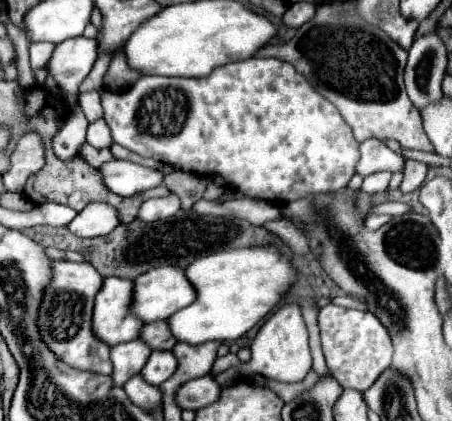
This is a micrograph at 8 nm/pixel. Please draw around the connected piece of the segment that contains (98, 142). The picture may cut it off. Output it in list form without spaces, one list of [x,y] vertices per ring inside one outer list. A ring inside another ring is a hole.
[[[98,120],[88,126],[88,136],[86,142],[90,142],[94,148],[110,148],[112,146],[112,136],[110,128],[106,126],[104,120]]]

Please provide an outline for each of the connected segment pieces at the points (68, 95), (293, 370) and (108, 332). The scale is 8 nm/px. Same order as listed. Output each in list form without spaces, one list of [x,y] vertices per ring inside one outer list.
[[[84,36],[70,38],[56,46],[46,70],[54,76],[62,90],[62,100],[68,110],[74,110],[78,104],[78,86],[92,70],[98,58],[98,40]]]
[[[286,304],[276,314],[272,314],[260,332],[256,334],[252,346],[252,360],[248,366],[254,374],[260,374],[278,382],[302,382],[312,368],[312,356],[308,348],[308,330],[298,304]]]
[[[110,276],[104,280],[94,306],[94,332],[108,346],[130,342],[140,336],[142,320],[130,312],[134,282]]]

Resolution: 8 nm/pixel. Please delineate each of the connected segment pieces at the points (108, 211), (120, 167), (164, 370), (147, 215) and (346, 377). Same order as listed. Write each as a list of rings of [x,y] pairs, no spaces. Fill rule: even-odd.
[[[90,202],[70,222],[68,230],[80,238],[98,238],[110,234],[120,224],[118,212],[106,202]]]
[[[112,160],[100,168],[104,182],[110,190],[120,196],[134,196],[142,190],[156,188],[162,184],[164,174],[154,168],[146,168],[126,160]]]
[[[154,350],[140,374],[148,384],[160,386],[164,380],[168,380],[174,374],[176,368],[178,368],[178,360],[170,350]]]
[[[168,194],[164,198],[150,198],[140,206],[138,218],[144,222],[154,222],[162,218],[170,218],[180,210],[180,198],[176,194]]]
[[[328,304],[318,314],[318,328],[326,364],[330,368],[330,374],[338,380],[342,388],[364,392],[378,380],[386,366],[390,366],[392,342],[386,334],[386,328],[378,322],[378,318],[374,318],[374,314],[366,310]]]

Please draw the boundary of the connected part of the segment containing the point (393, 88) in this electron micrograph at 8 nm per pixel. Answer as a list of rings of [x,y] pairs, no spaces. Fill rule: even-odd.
[[[356,2],[320,4],[314,18],[300,26],[290,42],[280,46],[268,44],[258,50],[256,56],[292,62],[292,66],[340,110],[358,142],[366,138],[392,138],[400,142],[402,148],[434,150],[426,138],[418,110],[414,110],[410,98],[406,98],[402,80],[406,50],[376,26],[368,26],[368,22],[356,14]]]

